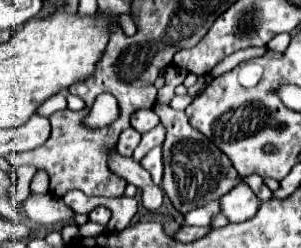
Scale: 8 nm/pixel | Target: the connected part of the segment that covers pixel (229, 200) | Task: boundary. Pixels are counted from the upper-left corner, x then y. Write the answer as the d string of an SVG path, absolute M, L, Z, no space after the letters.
M237 184L231 192L221 198L221 210L229 222L243 222L255 216L259 208L259 198L247 184Z

